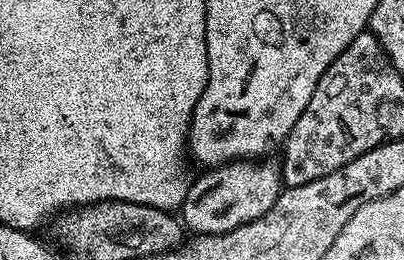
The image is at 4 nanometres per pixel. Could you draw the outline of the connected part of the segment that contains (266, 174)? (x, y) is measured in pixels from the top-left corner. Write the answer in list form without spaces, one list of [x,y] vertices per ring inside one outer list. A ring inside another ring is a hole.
[[[236,160],[203,172],[207,174],[188,185],[181,207],[184,227],[192,235],[224,234],[265,216],[284,189],[280,167],[267,161],[271,160]]]

